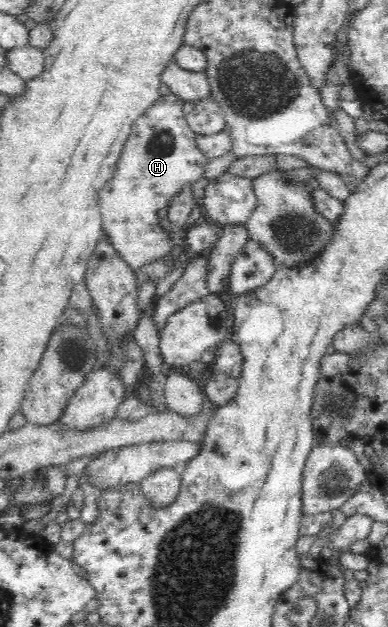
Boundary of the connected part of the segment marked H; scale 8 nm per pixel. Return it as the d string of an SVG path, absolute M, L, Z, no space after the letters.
M176 94L159 96L157 102L148 108L147 113L133 123L131 134L115 164L111 180L103 186L100 192L102 228L113 239L115 248L133 270L137 266L143 266L147 262L153 262L164 255L169 255L176 249L171 231L163 229L163 226L159 224L159 210L169 204L173 194L179 192L179 188L185 182L199 180L203 176L205 164L209 161L195 145L196 132L185 119L183 106L184 101Z

